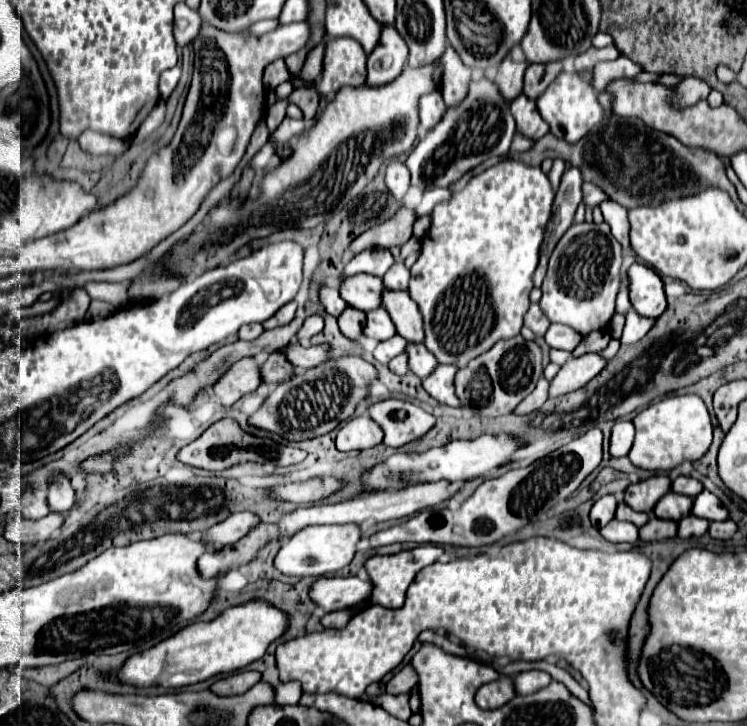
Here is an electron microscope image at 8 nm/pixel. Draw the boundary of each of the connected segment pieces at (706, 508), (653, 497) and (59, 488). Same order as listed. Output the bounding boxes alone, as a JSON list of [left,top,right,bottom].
[[693,491,729,521],[625,475,671,513],[47,475,75,511]]

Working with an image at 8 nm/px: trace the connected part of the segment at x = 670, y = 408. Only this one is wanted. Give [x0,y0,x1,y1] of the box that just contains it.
[629,395,711,471]

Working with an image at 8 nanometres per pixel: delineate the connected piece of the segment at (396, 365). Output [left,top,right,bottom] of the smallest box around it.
[389,353,407,375]

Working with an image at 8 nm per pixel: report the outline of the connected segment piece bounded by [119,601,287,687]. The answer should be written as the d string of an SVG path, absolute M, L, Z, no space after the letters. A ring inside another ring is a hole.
M251 601L245 605L225 609L217 619L209 623L193 623L159 645L135 653L119 671L123 683L137 687L161 685L161 687L185 687L209 679L217 673L237 671L257 659L261 659L271 641L283 635L287 629L287 615L265 601Z

